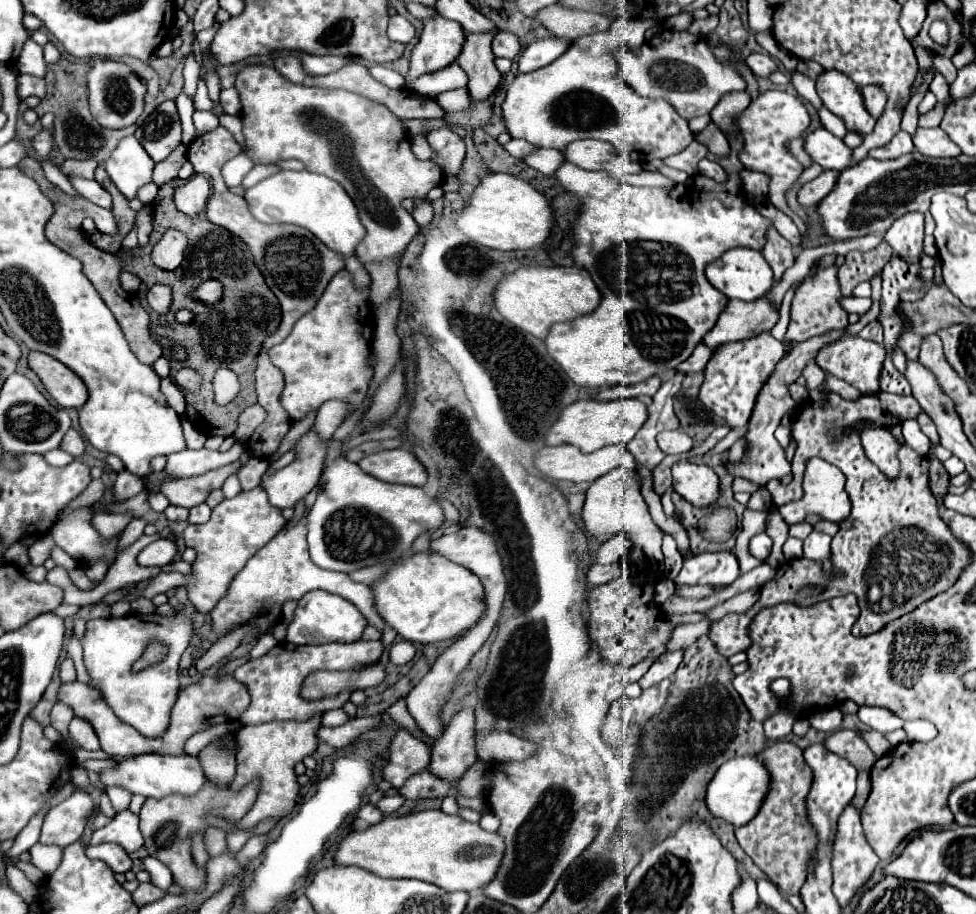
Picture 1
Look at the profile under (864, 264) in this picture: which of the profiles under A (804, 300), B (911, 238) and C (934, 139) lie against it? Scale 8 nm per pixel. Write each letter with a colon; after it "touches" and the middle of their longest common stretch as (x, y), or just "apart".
A: touches (838, 282)
B: touches (890, 247)
C: apart

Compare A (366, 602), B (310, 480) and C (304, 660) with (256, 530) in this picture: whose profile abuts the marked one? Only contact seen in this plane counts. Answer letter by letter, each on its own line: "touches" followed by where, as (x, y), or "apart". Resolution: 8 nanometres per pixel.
A: touches (244, 566)
B: touches (267, 498)
C: apart

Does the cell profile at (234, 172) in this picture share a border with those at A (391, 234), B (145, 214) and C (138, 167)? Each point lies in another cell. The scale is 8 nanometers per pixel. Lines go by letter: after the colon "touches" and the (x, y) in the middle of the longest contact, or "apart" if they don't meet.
A: touches (249, 157)
B: apart
C: apart

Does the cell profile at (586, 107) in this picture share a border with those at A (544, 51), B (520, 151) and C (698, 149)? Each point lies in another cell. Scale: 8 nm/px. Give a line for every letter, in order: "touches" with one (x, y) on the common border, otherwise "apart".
A: touches (548, 64)
B: touches (526, 141)
C: touches (678, 153)

